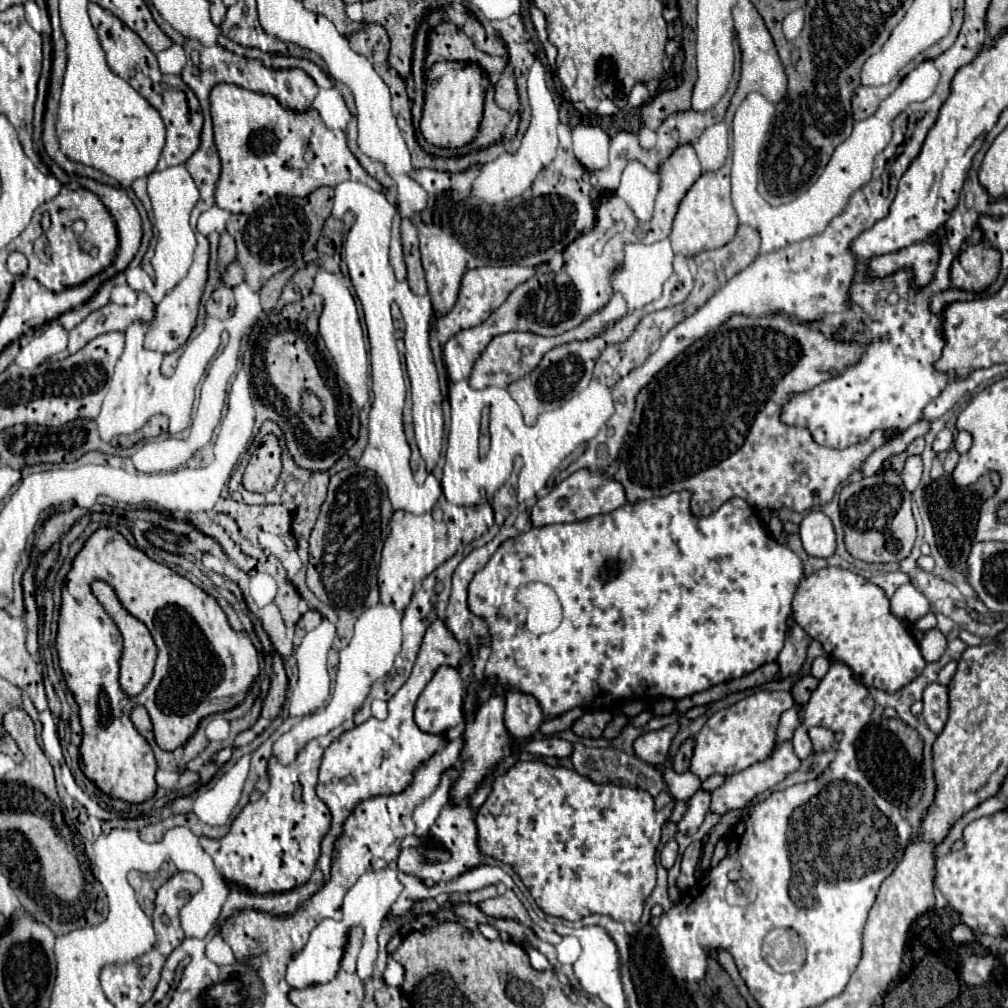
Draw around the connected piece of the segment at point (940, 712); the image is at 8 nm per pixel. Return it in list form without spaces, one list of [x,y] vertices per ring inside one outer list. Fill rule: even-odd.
[[[932,683],[924,689],[924,711],[922,717],[926,721],[926,725],[930,727],[930,731],[934,731],[936,735],[944,729],[946,719],[948,719],[948,687]]]

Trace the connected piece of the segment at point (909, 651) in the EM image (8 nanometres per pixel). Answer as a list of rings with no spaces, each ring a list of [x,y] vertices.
[[[820,569],[804,577],[792,601],[792,619],[816,641],[820,641],[832,661],[842,661],[864,681],[866,687],[898,691],[916,679],[926,661],[912,639],[908,625],[890,613],[886,593],[846,569]]]

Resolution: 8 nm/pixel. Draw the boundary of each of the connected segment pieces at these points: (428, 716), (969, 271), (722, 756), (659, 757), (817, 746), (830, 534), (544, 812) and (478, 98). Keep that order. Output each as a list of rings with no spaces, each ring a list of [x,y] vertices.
[[[440,667],[418,697],[414,711],[418,729],[438,735],[464,723],[464,697],[466,689],[458,671]]]
[[[988,243],[968,245],[952,263],[952,287],[962,291],[980,293],[990,287],[1000,271],[1000,253]]]
[[[760,691],[738,701],[732,707],[716,711],[702,727],[702,731],[696,735],[690,771],[704,781],[714,773],[732,775],[744,771],[754,763],[764,761],[774,749],[780,715],[790,707],[794,707],[790,691]]]
[[[670,725],[669,729],[660,729],[658,731],[650,731],[642,737],[638,737],[634,741],[634,751],[636,755],[648,763],[648,765],[658,765],[666,758],[666,751],[668,751],[668,740],[672,740],[678,725]]]
[[[810,727],[808,735],[812,739],[812,751],[814,753],[824,753],[834,743],[834,733],[830,729],[824,729],[824,727]]]
[[[810,511],[800,523],[800,537],[808,555],[830,557],[836,551],[836,535],[822,511]]]
[[[518,761],[510,771],[506,771],[504,775],[498,775],[494,779],[492,793],[488,795],[488,799],[484,801],[484,805],[476,813],[476,825],[478,825],[480,853],[490,855],[490,857],[494,857],[502,863],[508,863],[520,875],[522,883],[528,887],[536,905],[544,913],[554,915],[554,917],[562,917],[562,919],[568,919],[568,921],[580,921],[582,917],[588,917],[588,915],[608,915],[608,917],[612,917],[614,921],[620,921],[620,923],[638,923],[640,921],[644,903],[646,903],[646,899],[650,897],[650,893],[656,885],[654,855],[656,855],[656,847],[660,843],[660,829],[662,829],[662,821],[660,821],[660,825],[656,821],[654,799],[652,799],[650,793],[646,793],[642,789],[622,787],[622,785],[596,785],[596,783],[588,781],[586,777],[578,775],[574,769],[548,767],[542,761]]]
[[[440,61],[426,73],[426,97],[424,113],[420,121],[420,131],[424,139],[436,147],[464,147],[482,121],[484,111],[484,89],[482,71],[472,63],[452,63]]]

